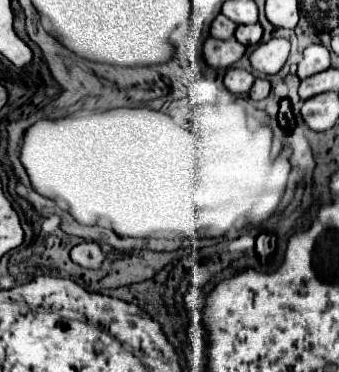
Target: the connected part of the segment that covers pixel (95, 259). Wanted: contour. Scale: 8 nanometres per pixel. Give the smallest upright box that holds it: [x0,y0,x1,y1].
[70,242,104,268]

